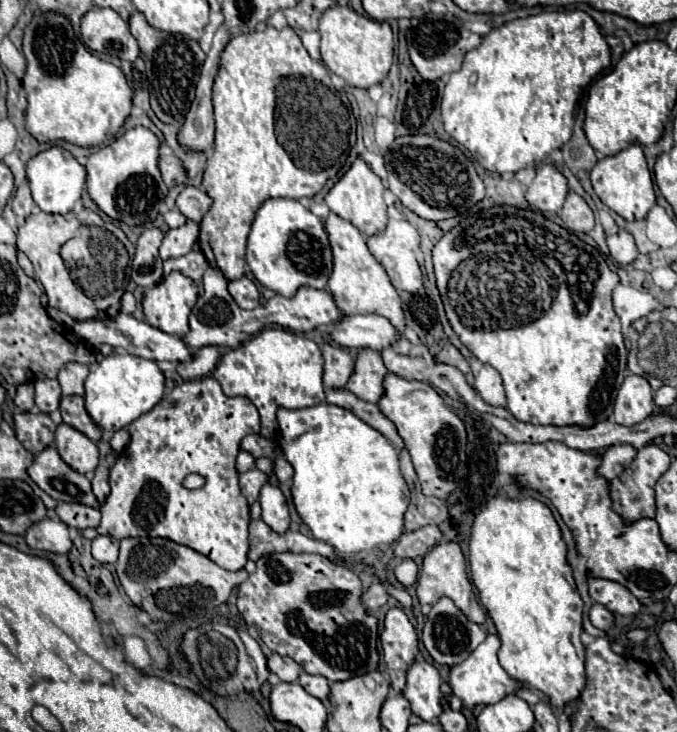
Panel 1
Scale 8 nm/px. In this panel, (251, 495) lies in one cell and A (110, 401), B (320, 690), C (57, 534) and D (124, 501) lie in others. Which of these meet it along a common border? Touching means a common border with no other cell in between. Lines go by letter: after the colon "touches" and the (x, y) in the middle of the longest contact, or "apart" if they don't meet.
A: apart
B: apart
C: apart
D: touches (241, 491)

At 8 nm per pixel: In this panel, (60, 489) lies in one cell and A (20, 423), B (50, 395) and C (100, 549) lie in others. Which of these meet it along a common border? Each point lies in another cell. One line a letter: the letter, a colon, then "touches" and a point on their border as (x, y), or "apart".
A: touches (43, 449)
B: apart
C: apart

